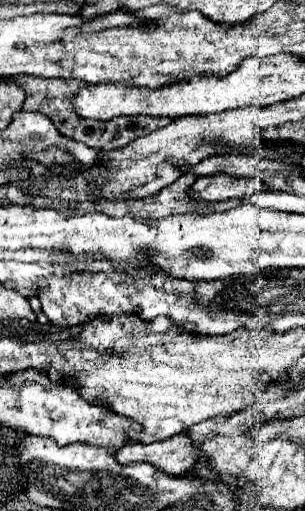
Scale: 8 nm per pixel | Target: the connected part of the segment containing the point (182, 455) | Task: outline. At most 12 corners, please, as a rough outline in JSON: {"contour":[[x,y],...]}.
{"contour":[[188,432],[116,452],[122,464],[152,462],[180,476],[204,456]]}

